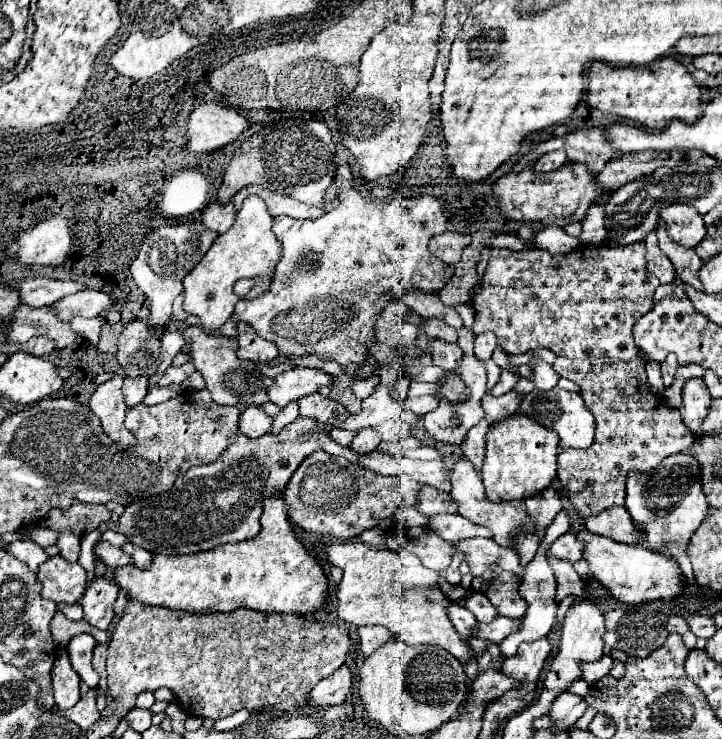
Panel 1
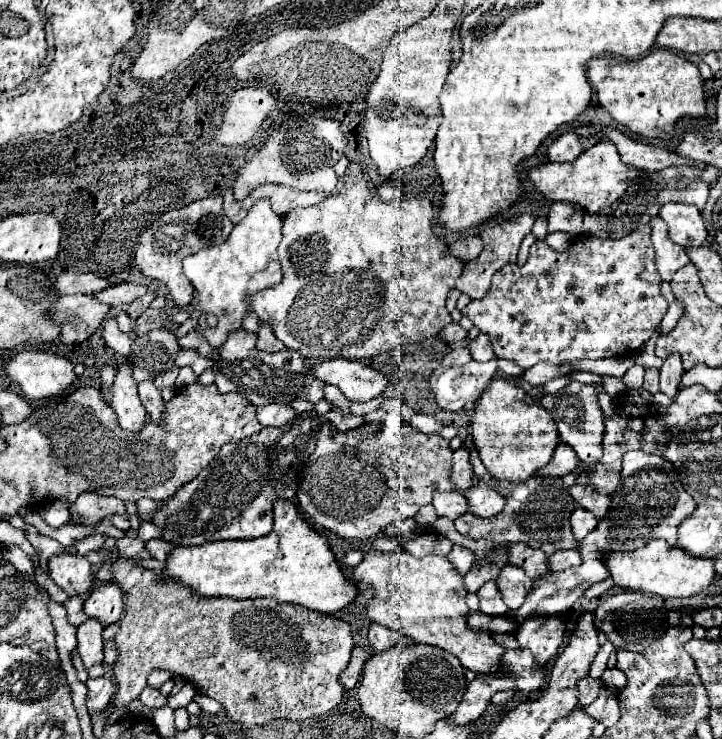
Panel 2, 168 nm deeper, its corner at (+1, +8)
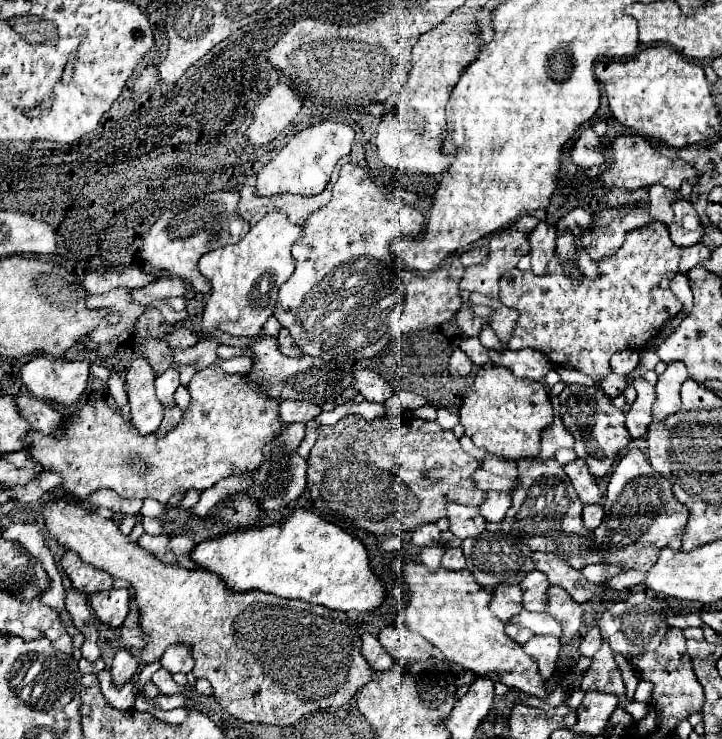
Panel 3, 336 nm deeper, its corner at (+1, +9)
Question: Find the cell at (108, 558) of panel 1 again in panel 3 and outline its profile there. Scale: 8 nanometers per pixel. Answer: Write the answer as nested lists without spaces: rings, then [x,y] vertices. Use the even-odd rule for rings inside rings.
[[[143,534],[137,544],[141,548],[145,548],[145,550],[151,550],[165,564],[177,564],[175,554],[169,550],[169,540],[171,540],[171,536],[149,536],[149,534]]]

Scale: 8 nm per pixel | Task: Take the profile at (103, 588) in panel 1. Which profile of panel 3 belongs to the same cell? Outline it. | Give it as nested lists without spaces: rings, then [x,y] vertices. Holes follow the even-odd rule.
[[[113,588],[105,592],[95,592],[89,596],[89,602],[99,622],[111,628],[119,628],[129,614],[129,592],[127,590]]]

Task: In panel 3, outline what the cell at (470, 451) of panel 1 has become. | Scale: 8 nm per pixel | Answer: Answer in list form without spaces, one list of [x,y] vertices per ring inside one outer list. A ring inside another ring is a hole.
[[[537,456],[527,460],[521,458],[517,462],[517,468],[523,484],[513,494],[513,508],[509,510],[509,516],[505,520],[507,532],[517,534],[523,542],[531,542],[541,552],[553,552],[565,558],[577,570],[589,564],[603,562],[601,548],[595,542],[595,534],[587,530],[581,520],[583,502],[575,494],[573,484],[563,472],[563,466],[555,458],[549,458],[547,462],[543,462]],[[543,542],[547,542],[545,548],[543,548]]]

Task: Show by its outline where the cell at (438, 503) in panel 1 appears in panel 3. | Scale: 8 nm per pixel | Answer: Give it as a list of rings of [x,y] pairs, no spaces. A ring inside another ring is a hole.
[[[449,502],[447,516],[449,516],[449,522],[451,522],[449,530],[461,540],[477,538],[487,526],[485,518],[481,516],[479,508],[475,508],[475,506],[461,506],[461,504]]]

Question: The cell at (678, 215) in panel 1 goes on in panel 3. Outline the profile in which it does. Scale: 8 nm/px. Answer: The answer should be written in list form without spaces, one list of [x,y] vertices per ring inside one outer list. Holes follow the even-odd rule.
[[[677,200],[673,204],[673,212],[675,212],[675,218],[669,224],[669,232],[675,246],[687,248],[687,246],[697,244],[703,236],[703,226],[693,204],[687,200]]]

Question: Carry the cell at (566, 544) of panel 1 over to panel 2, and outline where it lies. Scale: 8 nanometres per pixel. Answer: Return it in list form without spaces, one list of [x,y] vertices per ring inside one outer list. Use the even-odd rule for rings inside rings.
[[[577,507],[571,513],[569,521],[571,521],[571,533],[577,541],[581,541],[597,525],[597,519],[593,519],[593,515],[589,515],[589,511],[585,511],[583,507]]]

